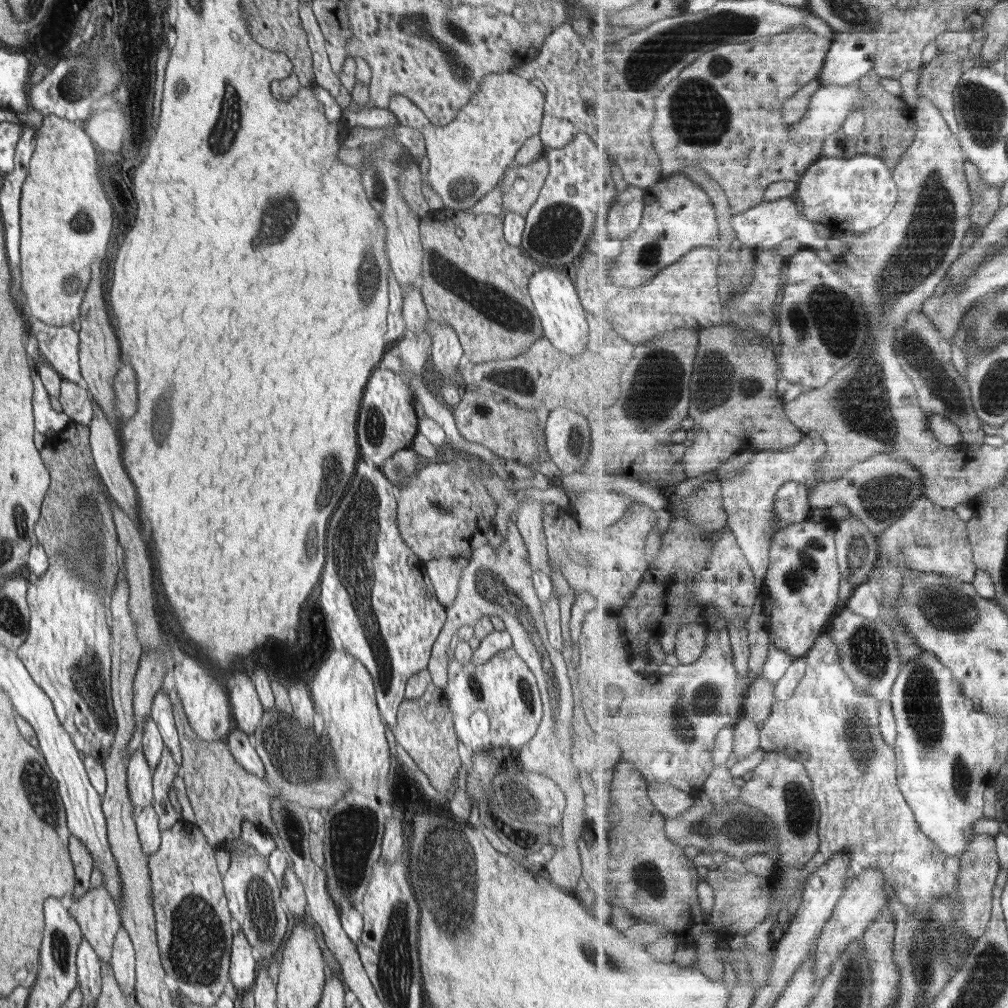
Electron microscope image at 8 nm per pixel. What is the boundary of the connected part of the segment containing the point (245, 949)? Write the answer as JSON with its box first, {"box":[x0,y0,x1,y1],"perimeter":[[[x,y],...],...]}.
{"box":[229,927,257,990],"perimeter":[[[235,927],[232,936],[229,978],[232,980],[234,988],[246,990],[256,982],[257,961],[254,958],[250,944],[241,931]]]}

